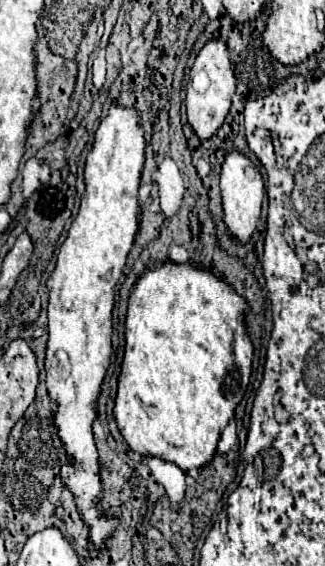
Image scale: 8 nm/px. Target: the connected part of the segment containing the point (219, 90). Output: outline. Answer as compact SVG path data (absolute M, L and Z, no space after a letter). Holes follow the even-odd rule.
M210 38L202 50L198 52L192 72L190 72L190 82L188 82L188 94L186 94L186 112L188 112L188 122L192 124L194 132L206 140L210 138L224 122L228 110L230 110L230 100L236 90L236 76L230 64L230 50L222 38ZM202 72L206 74L208 82L204 84Z

